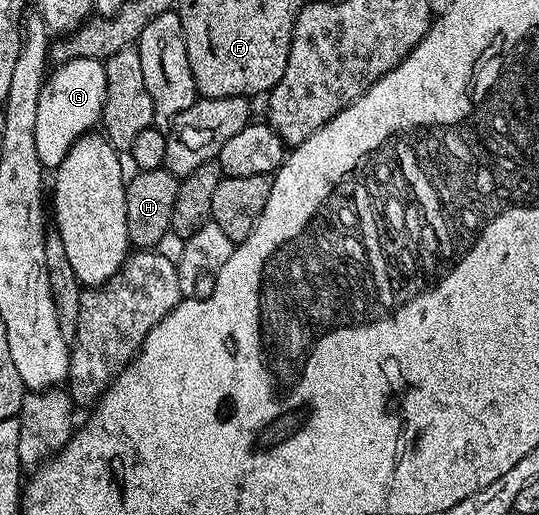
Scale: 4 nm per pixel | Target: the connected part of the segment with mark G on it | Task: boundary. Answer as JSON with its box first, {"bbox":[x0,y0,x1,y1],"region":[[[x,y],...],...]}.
{"bbox":[37,59,105,169],"region":[[[71,59],[68,63],[60,63],[58,66],[54,68],[44,78],[43,88],[41,89],[41,101],[37,105],[37,157],[41,157],[41,161],[43,162],[44,168],[54,169],[58,167],[61,161],[65,161],[65,153],[69,153],[69,149],[74,145],[80,137],[88,134],[92,130],[91,127],[100,122],[103,117],[103,106],[105,105],[105,66],[100,60],[97,59]]]}

